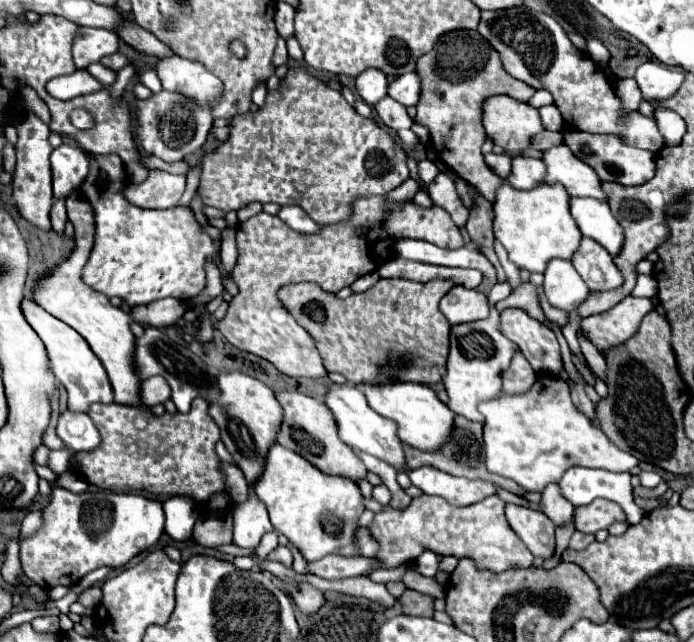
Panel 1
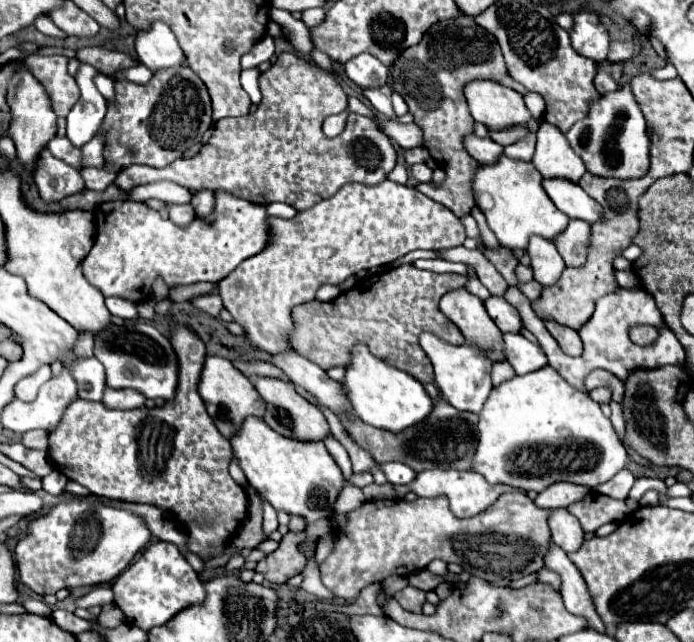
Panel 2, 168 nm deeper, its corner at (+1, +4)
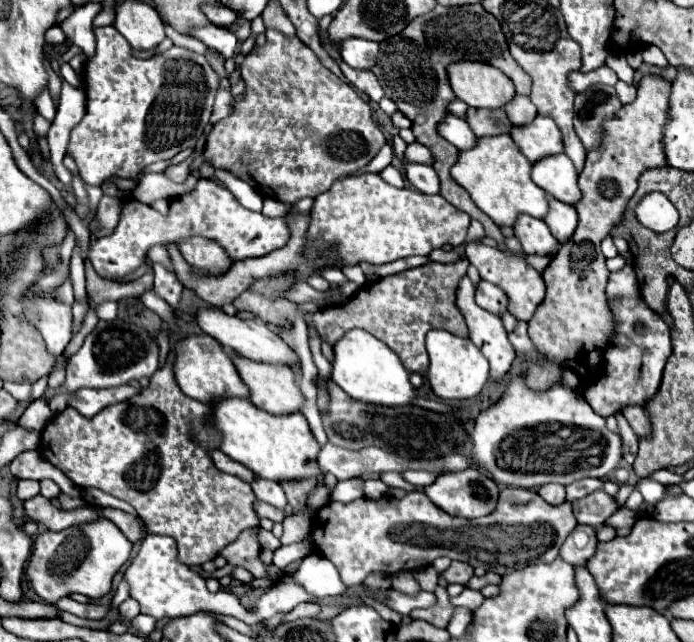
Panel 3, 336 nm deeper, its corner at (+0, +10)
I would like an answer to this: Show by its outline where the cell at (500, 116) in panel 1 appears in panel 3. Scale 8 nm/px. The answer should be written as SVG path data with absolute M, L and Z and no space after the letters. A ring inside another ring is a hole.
M459 60L455 64L449 64L447 78L449 78L449 84L451 84L455 96L473 108L503 108L505 100L511 100L511 96L515 94L513 82L499 68L485 64L485 62Z

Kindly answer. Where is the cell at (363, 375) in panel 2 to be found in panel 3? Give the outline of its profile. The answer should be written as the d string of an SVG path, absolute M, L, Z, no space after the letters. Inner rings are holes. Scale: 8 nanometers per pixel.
M349 330L343 338L333 344L333 372L331 378L337 386L341 386L355 400L369 400L369 404L383 406L399 406L411 404L417 398L417 390L409 382L409 374L403 368L399 356L375 336L363 330Z

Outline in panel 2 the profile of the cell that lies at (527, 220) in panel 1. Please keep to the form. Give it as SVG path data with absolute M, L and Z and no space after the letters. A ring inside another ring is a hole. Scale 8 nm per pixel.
M504 154L492 166L480 166L474 178L474 198L486 216L490 230L498 242L508 250L526 250L530 236L542 236L554 242L564 230L570 218L562 214L542 186L542 174L530 162L514 162Z

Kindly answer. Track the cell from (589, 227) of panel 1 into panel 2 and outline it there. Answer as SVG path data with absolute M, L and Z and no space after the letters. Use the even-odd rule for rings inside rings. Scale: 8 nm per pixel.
M544 180L544 190L546 194L550 194L550 200L556 204L556 208L562 210L568 218L584 220L588 224L602 222L602 206L594 198L590 198L580 186L574 186L574 182Z

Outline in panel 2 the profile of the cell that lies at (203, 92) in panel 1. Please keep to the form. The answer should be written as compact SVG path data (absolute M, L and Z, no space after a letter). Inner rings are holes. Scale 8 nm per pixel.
M162 22L152 24L148 32L138 32L136 52L140 62L148 66L154 74L166 68L182 66L186 62L186 54L180 48L176 36Z

